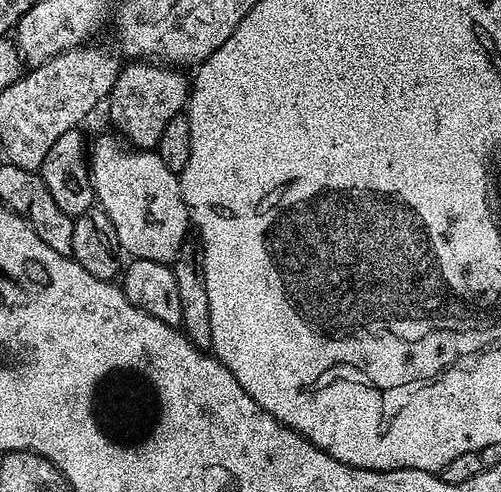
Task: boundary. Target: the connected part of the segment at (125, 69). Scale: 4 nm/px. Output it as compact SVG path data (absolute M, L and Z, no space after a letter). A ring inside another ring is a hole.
M143 58L133 59L121 67L107 108L112 115L112 124L117 128L113 129L133 149L155 149L162 138L162 130L166 130L166 122L185 111L190 95L190 80L180 72L183 71L179 67L149 62Z

